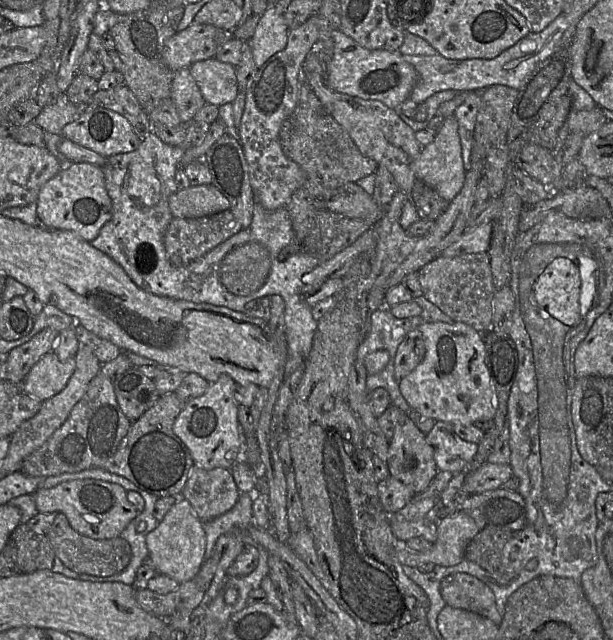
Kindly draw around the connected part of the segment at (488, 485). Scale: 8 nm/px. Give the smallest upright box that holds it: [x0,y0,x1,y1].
[463,464,513,494]

